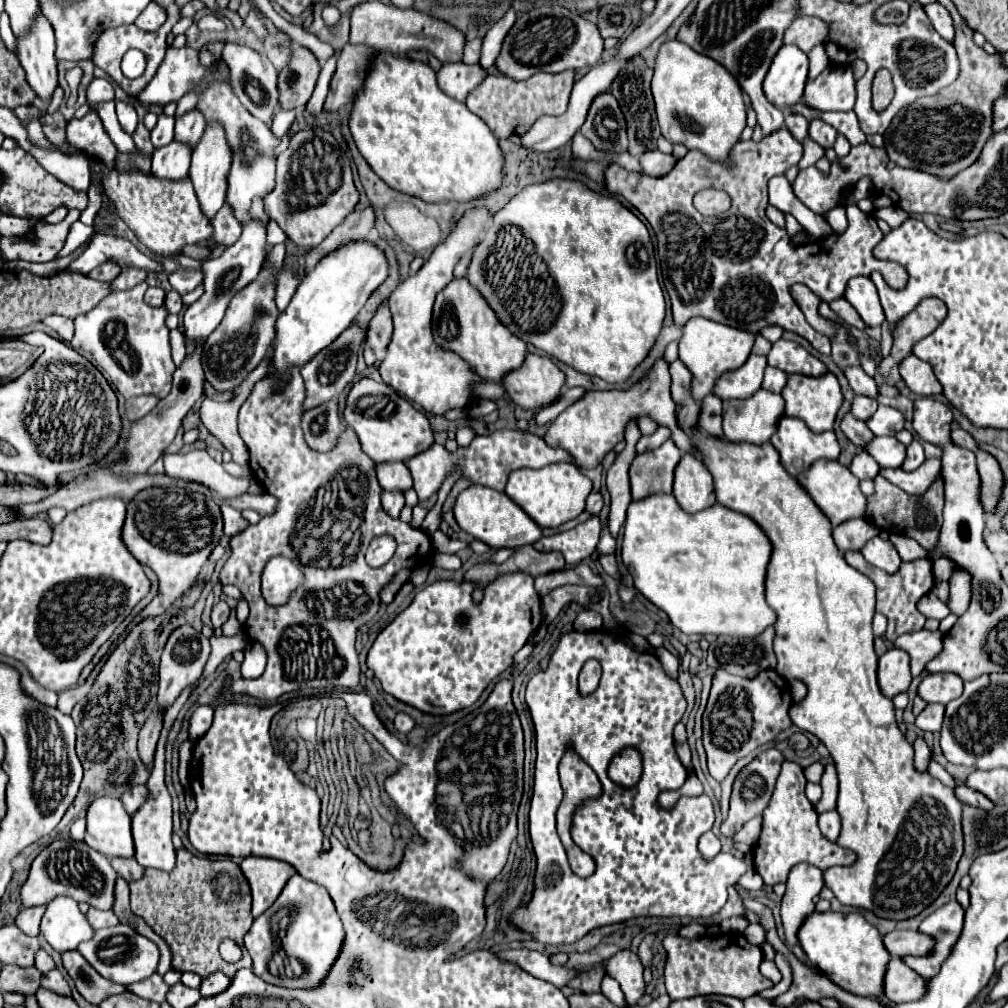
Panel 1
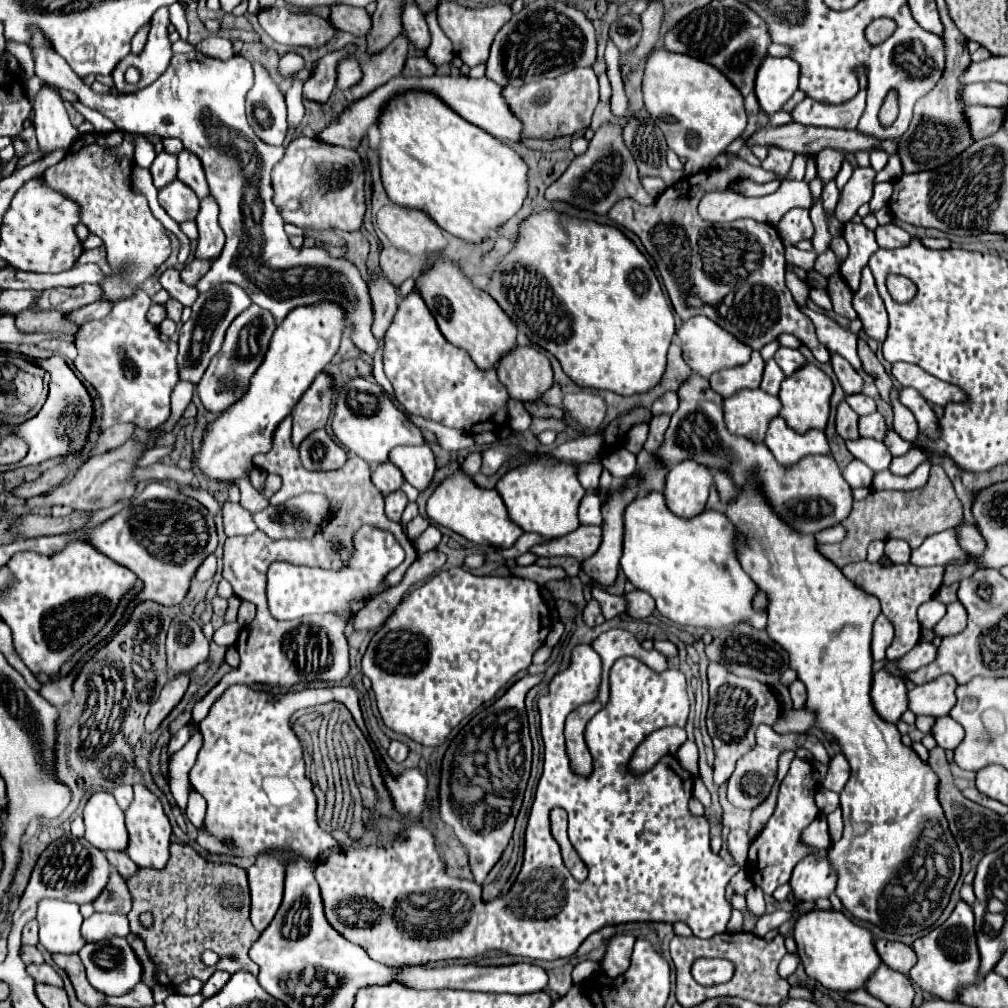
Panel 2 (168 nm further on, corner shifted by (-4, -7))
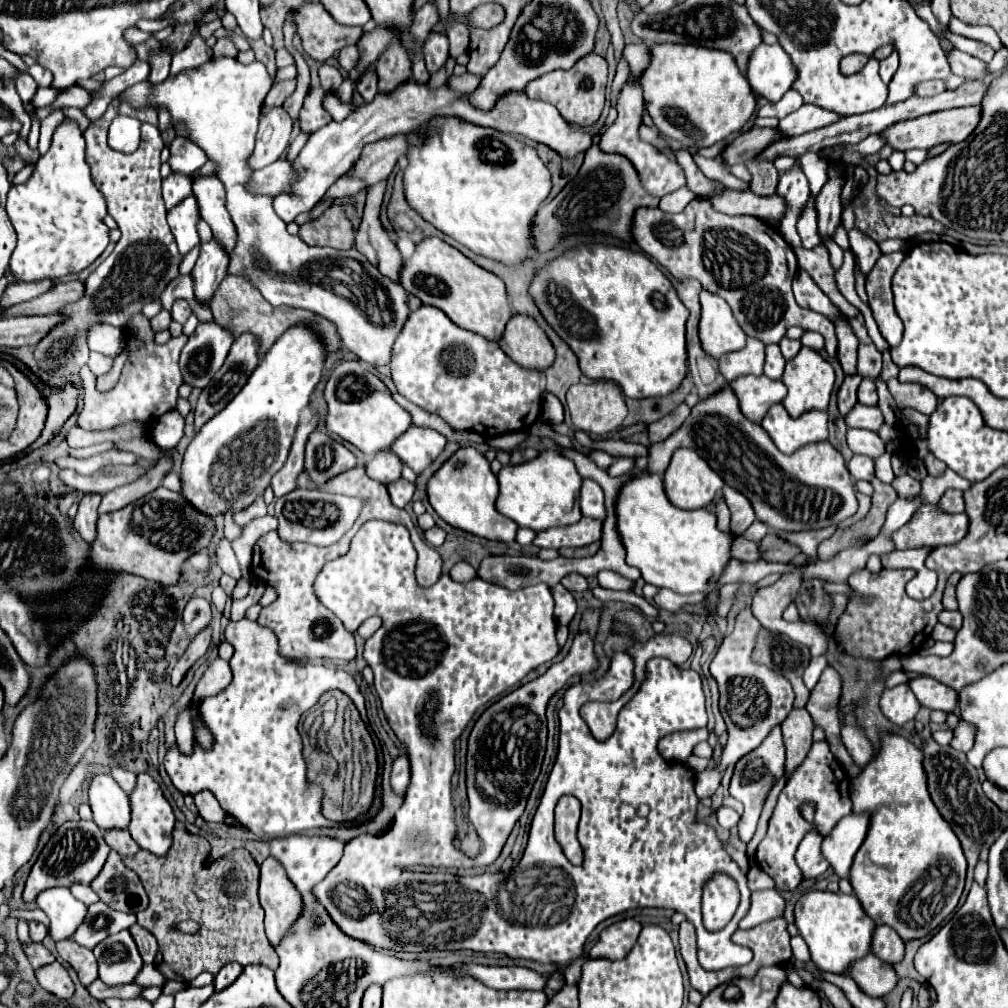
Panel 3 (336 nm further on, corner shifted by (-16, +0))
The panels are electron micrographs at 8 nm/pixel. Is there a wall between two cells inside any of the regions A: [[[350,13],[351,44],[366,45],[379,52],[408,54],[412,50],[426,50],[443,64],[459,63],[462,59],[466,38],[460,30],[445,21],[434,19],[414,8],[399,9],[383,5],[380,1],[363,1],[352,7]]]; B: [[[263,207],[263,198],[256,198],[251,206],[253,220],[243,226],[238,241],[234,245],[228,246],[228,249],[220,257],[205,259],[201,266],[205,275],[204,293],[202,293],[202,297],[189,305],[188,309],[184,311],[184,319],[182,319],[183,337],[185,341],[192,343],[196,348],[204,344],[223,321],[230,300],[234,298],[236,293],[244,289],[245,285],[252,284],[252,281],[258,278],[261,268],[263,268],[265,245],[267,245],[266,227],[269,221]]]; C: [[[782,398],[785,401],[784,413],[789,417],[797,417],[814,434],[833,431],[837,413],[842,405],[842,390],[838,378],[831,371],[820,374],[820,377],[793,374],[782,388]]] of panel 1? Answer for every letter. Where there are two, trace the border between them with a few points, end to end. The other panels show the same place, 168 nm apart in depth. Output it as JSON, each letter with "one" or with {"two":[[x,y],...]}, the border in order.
{"A":"one","B":"one","C":"one"}

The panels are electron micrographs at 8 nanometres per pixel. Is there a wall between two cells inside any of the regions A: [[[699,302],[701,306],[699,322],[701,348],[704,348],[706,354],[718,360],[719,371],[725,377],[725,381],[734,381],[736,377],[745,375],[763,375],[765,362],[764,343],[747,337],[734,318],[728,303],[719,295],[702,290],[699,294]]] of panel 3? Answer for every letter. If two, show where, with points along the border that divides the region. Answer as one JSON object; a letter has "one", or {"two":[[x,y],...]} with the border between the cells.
{"A":{"two":[[747,337],[744,346],[724,353],[717,359]]}}

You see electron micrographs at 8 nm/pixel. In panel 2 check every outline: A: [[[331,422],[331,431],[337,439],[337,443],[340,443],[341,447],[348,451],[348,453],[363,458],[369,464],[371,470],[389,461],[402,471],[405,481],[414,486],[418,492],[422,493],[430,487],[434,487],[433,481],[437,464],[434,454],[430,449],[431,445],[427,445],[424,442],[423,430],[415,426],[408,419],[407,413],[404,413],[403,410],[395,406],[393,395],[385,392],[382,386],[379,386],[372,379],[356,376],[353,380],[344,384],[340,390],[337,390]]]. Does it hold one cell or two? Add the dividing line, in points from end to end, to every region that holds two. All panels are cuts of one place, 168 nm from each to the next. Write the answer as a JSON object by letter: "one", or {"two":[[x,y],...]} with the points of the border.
{"A":{"two":[[424,443],[419,445],[397,445],[389,453],[389,460]]}}

